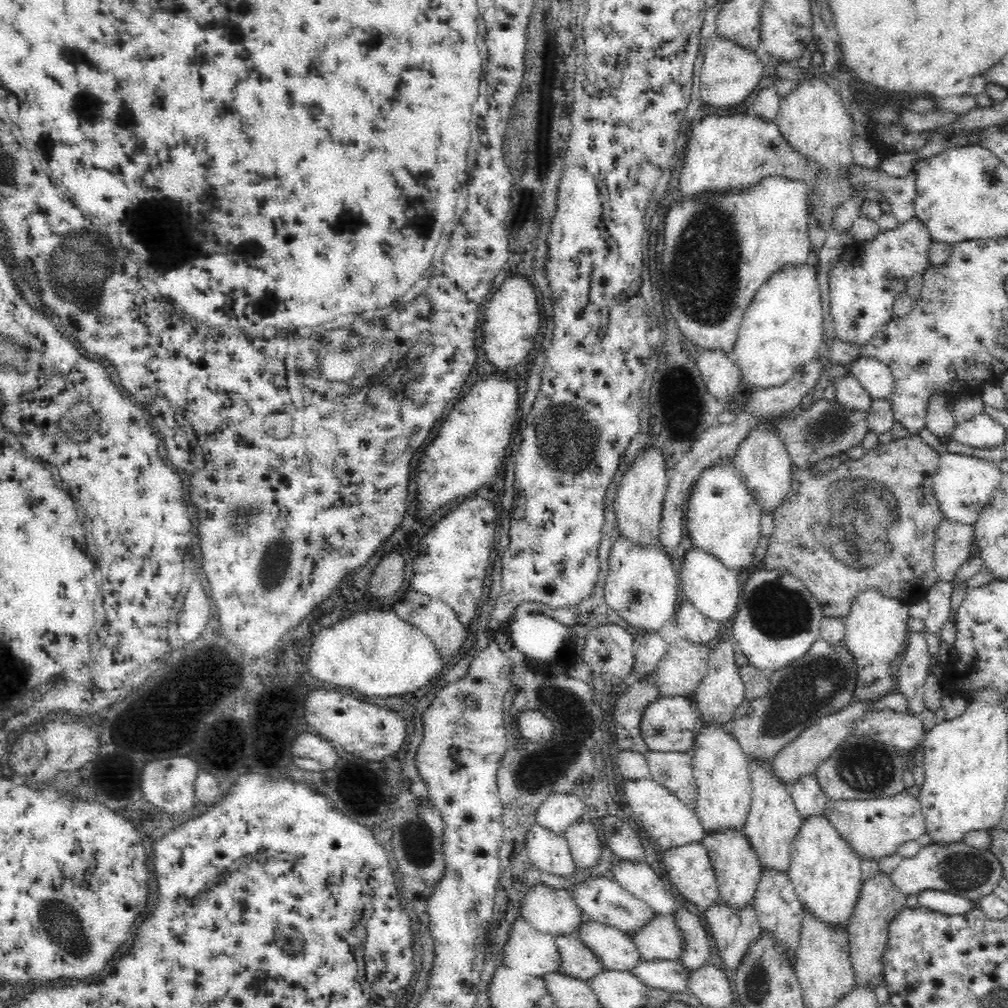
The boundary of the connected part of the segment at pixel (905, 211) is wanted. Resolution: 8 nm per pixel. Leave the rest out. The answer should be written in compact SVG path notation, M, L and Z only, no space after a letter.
M852 165L850 168L850 186L858 183L868 183L870 187L882 189L886 199L891 206L891 212L896 217L900 225L915 217L915 180L916 169L902 178L887 175L884 171L876 172L870 168Z

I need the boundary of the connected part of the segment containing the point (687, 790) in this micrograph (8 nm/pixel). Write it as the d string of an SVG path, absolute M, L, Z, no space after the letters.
M649 750L644 756L652 771L651 779L665 786L678 800L695 811L699 792L692 768L692 753Z

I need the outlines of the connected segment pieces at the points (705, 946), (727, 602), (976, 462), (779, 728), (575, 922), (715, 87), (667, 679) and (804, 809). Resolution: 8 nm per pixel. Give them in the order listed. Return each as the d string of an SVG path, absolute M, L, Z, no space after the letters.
M684 906L672 910L676 928L681 936L679 962L688 970L709 964L712 944L707 929L704 929L699 917Z
M693 547L684 556L682 569L678 572L685 600L696 610L718 624L730 624L735 616L740 598L740 587L736 572L728 570L717 558L707 552Z
M950 451L939 456L935 471L933 491L945 520L973 527L980 511L990 502L1003 478L1003 473L996 464L972 455Z
M819 638L802 658L795 660L794 663L780 670L768 673L768 692L760 698L749 700L750 707L748 712L744 716L734 718L734 720L722 728L726 732L731 733L732 738L740 745L741 751L744 752L749 761L770 761L779 750L782 750L796 736L800 736L802 731L811 727L817 720L842 710L844 706L852 702L851 696L856 682L853 666L852 657L843 647L843 644L834 648Z
M542 884L533 885L524 893L518 917L527 927L536 928L538 932L550 932L550 936L575 933L577 926L585 920L580 909L572 901L570 892Z
M713 34L714 36L710 36L710 40L706 42L706 50L704 50L704 64L700 74L700 88L704 90L700 90L700 96L704 104L716 110L732 110L744 104L744 100L754 92L754 88L762 78L764 68L757 56Z
M683 638L676 639L667 647L652 674L652 683L659 692L658 696L689 698L708 672L710 654L702 644L692 644Z
M815 774L804 776L788 791L791 794L796 813L800 815L803 822L824 815L828 798L821 791Z

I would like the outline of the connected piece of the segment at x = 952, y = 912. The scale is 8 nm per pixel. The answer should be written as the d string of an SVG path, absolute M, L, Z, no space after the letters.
M940 890L925 891L918 897L920 907L927 908L929 911L943 914L944 916L956 916L968 914L976 907L976 902L964 896L943 892Z

